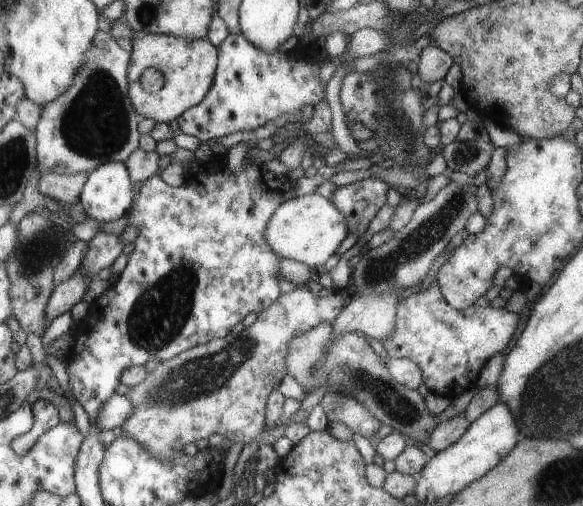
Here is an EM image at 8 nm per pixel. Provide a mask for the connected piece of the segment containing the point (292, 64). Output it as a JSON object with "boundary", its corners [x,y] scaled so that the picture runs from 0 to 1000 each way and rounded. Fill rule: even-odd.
{"boundary":[[[395,65],[372,93],[376,103],[376,132],[369,144],[369,164],[355,184],[348,204],[317,219],[305,235],[305,247],[314,265],[336,271],[345,283],[358,275],[377,277],[386,267],[407,259],[432,261],[441,253],[477,237],[489,225],[513,221],[518,211],[535,209],[539,217],[552,204],[559,204],[559,172],[549,160],[549,138],[554,132],[554,115],[545,115],[542,103],[480,103],[453,101],[431,87],[415,67]]]}

